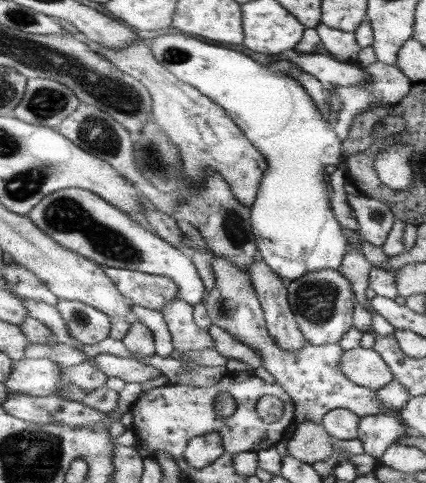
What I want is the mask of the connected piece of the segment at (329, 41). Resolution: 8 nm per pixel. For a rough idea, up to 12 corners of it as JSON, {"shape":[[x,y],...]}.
{"shape":[[321,25],[314,29],[331,57],[356,59],[360,47],[352,32]]}

